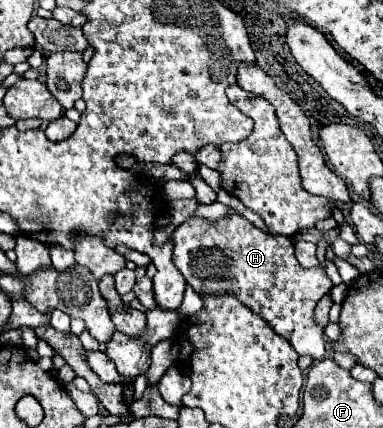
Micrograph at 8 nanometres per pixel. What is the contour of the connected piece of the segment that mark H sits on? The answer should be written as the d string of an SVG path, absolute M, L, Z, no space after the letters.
M230 209L230 215L218 221L206 221L198 217L186 219L174 233L174 253L172 261L178 267L178 271L184 275L186 283L196 291L196 293L206 293L206 295L222 295L222 293L232 293L236 295L246 307L250 307L256 315L260 315L272 329L282 335L298 355L308 355L312 359L324 359L324 331L314 323L314 307L316 303L330 293L334 283L328 279L324 267L312 267L304 269L298 265L294 257L294 245L290 239L282 235L268 235L254 227L248 219L238 215L234 209Z

